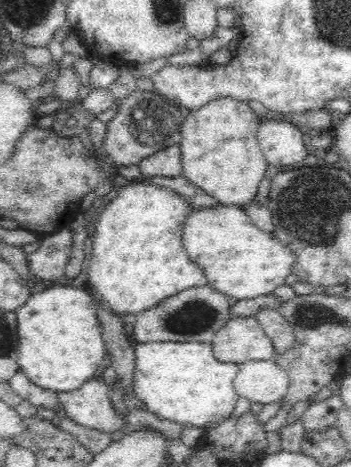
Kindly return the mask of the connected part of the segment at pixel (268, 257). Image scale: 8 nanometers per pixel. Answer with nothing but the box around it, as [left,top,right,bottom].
[182,204,296,302]

